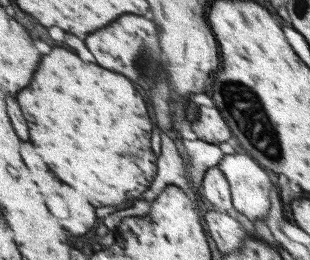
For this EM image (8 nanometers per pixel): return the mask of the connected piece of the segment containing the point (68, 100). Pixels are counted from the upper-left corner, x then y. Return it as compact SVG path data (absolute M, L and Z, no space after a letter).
M55 48L53 54L49 54L49 56L43 58L43 64L41 64L41 68L39 68L33 84L19 94L19 100L21 100L21 106L23 106L25 116L29 120L29 126L31 126L33 144L37 146L39 154L43 156L43 160L57 172L57 176L63 182L69 182L77 190L85 192L93 204L119 204L116 208L127 208L138 199L143 198L144 194L149 192L150 188L154 185L155 179L159 174L158 162L160 159L160 156L157 156L155 150L153 150L153 130L155 130L155 124L153 124L151 112L147 108L145 96L137 90L137 86L127 76L111 72L111 70L99 66L99 64L87 64L79 54L75 54L75 52L67 50L67 48Z

